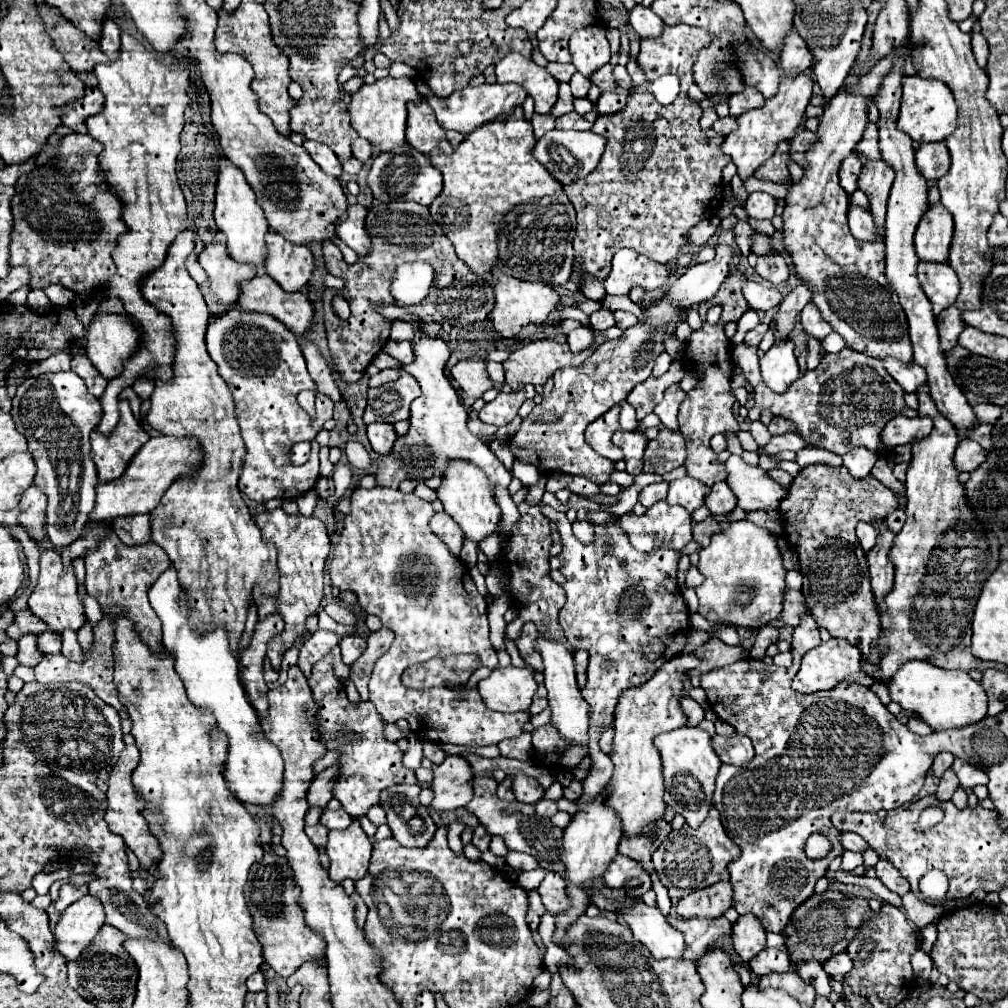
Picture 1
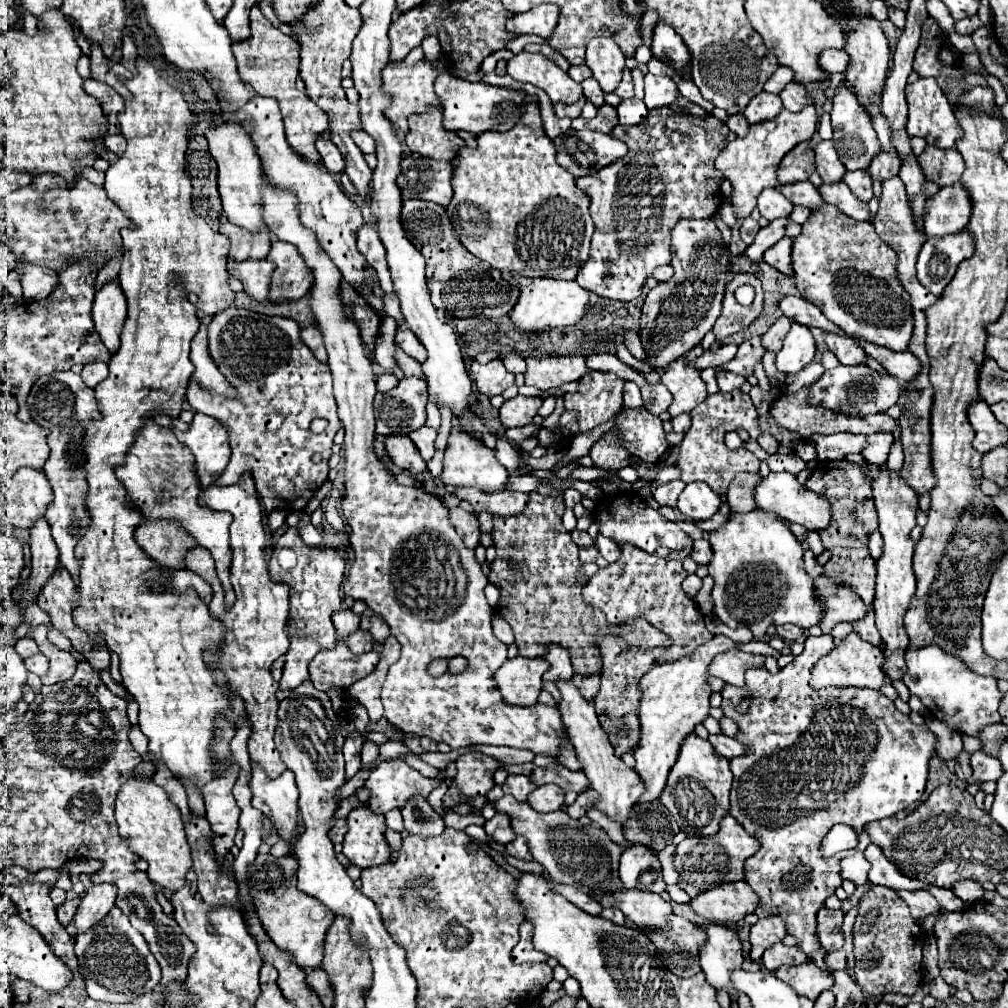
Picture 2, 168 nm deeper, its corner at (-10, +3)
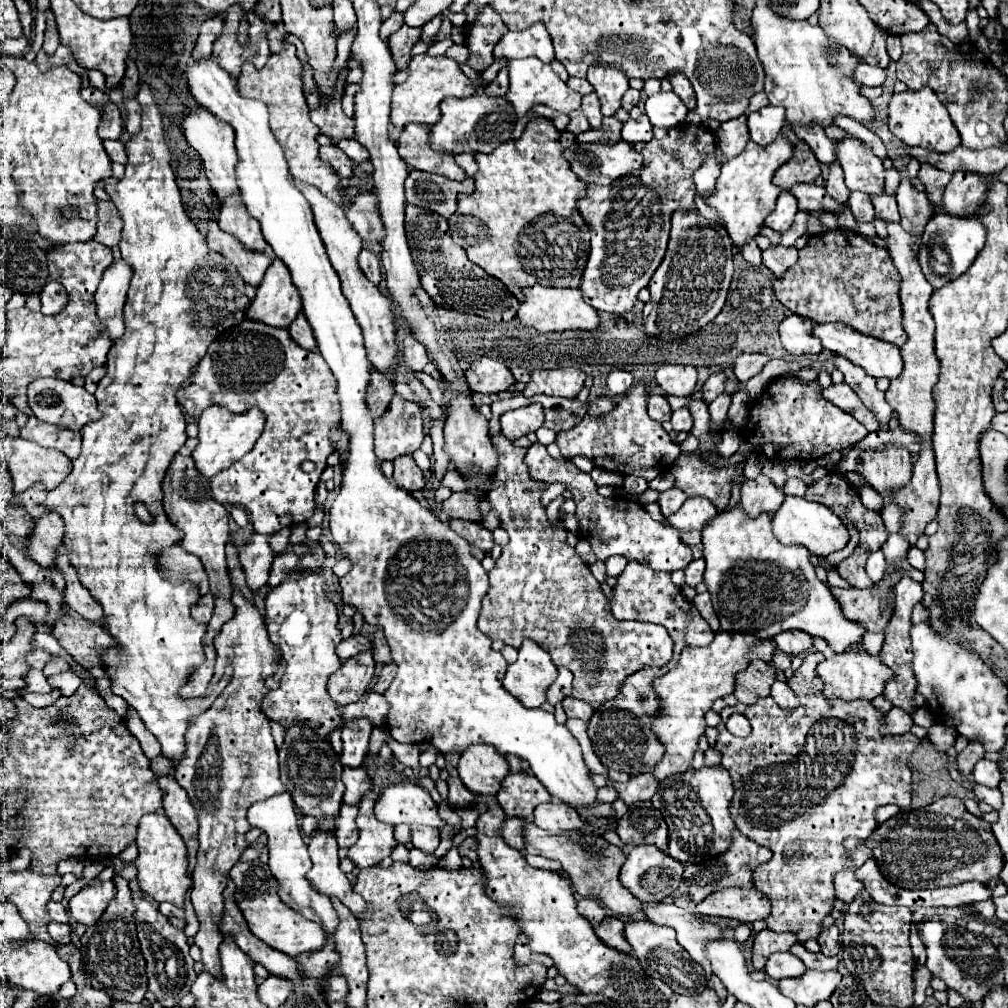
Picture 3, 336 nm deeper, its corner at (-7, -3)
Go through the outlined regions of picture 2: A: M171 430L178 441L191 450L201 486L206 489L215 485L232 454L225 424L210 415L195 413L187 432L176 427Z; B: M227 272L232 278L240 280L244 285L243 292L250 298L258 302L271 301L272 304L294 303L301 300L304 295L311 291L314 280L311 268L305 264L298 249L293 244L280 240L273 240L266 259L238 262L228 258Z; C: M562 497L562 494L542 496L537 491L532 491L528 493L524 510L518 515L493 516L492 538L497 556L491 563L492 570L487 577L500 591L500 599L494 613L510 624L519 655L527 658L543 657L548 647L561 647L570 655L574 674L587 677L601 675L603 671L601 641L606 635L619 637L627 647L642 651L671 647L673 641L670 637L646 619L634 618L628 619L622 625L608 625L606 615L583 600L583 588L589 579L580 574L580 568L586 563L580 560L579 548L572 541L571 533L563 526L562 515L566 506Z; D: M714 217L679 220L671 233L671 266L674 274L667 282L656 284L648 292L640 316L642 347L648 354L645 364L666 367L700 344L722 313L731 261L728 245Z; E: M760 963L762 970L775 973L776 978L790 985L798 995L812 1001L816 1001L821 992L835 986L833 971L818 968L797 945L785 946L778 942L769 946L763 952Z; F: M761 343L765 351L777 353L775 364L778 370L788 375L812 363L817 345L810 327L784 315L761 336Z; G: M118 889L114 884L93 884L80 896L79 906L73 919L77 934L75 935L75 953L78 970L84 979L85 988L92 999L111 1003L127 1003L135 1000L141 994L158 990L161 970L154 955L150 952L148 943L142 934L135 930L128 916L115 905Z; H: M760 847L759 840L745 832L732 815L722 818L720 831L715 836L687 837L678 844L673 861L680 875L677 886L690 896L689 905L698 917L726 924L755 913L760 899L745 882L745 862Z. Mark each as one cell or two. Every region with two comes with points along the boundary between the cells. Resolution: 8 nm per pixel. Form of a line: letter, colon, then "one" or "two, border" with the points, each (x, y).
A: one
B: two, border (266, 259), (273, 267), (268, 291), (269, 300)
C: one
D: one
E: two, border (809, 960), (797, 965), (781, 965), (775, 972)
F: two, border (794, 320), (785, 334), (777, 353)
G: two, border (115, 905), (91, 927), (77, 931)
H: two, border (744, 880), (741, 879), (716, 885), (691, 898)

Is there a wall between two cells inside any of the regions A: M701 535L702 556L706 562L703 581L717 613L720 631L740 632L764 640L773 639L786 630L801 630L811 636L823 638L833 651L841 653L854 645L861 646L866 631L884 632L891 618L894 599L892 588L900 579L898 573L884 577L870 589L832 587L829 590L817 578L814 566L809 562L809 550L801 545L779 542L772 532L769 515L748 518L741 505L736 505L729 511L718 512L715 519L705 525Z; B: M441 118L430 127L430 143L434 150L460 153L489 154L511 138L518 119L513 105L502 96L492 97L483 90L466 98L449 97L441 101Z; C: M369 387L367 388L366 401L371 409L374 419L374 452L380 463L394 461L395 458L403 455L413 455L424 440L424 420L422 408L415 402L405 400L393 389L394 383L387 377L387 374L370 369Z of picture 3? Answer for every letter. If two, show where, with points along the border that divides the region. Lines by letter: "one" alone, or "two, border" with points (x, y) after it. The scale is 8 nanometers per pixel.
A: two, border (830, 590), (841, 612), (848, 619), (858, 623), (866, 630)
B: one
C: two, border (395, 393), (384, 411), (374, 419)

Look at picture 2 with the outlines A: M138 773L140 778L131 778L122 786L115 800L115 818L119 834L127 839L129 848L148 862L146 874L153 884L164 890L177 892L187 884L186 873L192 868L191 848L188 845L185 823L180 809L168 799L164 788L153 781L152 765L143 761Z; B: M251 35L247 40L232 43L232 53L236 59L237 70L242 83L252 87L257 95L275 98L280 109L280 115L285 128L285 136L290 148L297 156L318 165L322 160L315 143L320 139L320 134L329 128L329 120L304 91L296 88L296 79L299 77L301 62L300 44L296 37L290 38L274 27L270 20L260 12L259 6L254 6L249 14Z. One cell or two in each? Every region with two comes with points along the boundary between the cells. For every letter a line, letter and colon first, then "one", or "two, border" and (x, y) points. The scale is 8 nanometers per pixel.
A: one
B: one

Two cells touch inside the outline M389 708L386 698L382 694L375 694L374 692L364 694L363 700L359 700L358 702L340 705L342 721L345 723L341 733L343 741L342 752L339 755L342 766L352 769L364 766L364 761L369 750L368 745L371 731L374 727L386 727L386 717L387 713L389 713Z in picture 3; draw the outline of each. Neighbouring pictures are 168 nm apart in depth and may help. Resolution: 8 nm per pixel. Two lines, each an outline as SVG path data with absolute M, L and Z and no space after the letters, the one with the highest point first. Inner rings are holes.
M368 692L363 695L363 700L340 705L340 713L343 722L366 718L374 727L385 728L389 708L389 703L382 694Z
M366 718L344 722L341 739L342 752L339 760L346 768L357 769L364 766L368 754L371 731L374 726Z

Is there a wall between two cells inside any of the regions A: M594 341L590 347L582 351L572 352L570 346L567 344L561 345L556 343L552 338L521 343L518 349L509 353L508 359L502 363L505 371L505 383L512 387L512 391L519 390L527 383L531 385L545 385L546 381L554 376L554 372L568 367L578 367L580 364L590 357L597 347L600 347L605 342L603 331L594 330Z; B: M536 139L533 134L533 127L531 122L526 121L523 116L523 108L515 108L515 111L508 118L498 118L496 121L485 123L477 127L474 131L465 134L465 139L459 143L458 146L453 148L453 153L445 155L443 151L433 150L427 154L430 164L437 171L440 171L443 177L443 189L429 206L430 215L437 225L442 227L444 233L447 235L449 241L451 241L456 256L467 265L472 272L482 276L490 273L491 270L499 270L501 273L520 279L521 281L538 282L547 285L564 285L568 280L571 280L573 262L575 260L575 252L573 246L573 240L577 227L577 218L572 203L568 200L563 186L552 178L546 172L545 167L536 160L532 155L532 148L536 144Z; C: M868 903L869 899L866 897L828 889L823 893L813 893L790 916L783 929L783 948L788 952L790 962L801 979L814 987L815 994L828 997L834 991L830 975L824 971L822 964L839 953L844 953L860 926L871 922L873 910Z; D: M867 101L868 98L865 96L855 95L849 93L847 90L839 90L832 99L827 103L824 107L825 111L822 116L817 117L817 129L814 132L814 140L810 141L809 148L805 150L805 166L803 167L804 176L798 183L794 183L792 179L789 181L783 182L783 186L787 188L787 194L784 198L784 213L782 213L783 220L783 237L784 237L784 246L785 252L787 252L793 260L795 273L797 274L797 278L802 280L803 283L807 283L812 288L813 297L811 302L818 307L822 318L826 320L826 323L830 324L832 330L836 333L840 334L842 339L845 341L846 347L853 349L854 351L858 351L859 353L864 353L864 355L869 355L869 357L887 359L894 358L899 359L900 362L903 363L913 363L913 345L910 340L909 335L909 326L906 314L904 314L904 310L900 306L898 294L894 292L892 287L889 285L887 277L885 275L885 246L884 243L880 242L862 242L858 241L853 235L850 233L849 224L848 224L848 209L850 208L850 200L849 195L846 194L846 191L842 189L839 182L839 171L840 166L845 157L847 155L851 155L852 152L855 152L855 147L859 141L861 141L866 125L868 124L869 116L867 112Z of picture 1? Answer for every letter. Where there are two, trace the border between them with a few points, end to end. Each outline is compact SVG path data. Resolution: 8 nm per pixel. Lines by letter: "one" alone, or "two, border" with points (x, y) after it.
A: one
B: one
C: two, border (821, 964), (817, 961), (807, 960), (800, 962), (795, 967)
D: one

